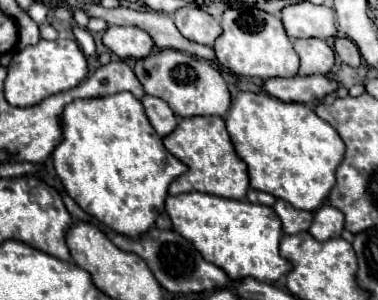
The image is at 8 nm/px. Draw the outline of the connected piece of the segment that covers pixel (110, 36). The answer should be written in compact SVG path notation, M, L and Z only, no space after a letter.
M108 27L102 41L112 53L122 59L148 57L154 49L152 37L138 27Z

